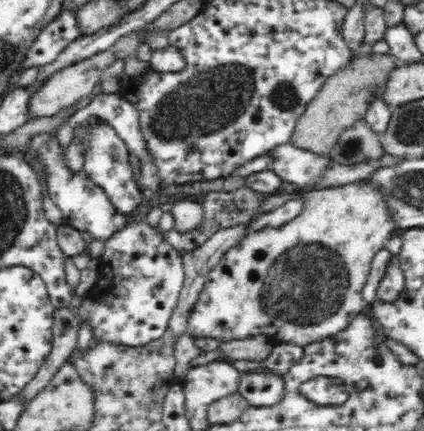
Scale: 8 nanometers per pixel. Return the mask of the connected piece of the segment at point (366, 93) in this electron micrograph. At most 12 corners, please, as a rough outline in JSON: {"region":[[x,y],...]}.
{"region":[[392,54],[350,60],[326,80],[289,144],[329,157],[364,119],[398,64]]}

